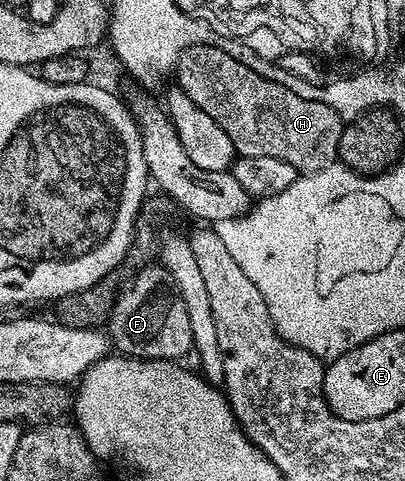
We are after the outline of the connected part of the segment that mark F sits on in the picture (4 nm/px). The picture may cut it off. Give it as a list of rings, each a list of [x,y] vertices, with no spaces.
[[[159,264],[144,266],[132,278],[128,287],[116,296],[112,314],[106,323],[106,334],[111,345],[121,355],[149,360],[180,360],[183,354],[191,355],[192,337],[190,320],[182,304],[182,296],[176,291],[170,272]]]

